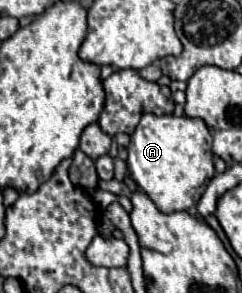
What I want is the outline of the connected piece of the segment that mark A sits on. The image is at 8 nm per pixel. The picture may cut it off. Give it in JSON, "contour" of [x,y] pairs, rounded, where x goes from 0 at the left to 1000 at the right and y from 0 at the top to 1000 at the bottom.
{"contour":[[[587,392],[529,502],[529,584],[570,638],[669,727],[769,720],[818,693],[851,625],[884,604],[868,454],[835,406],[727,392]]]}

